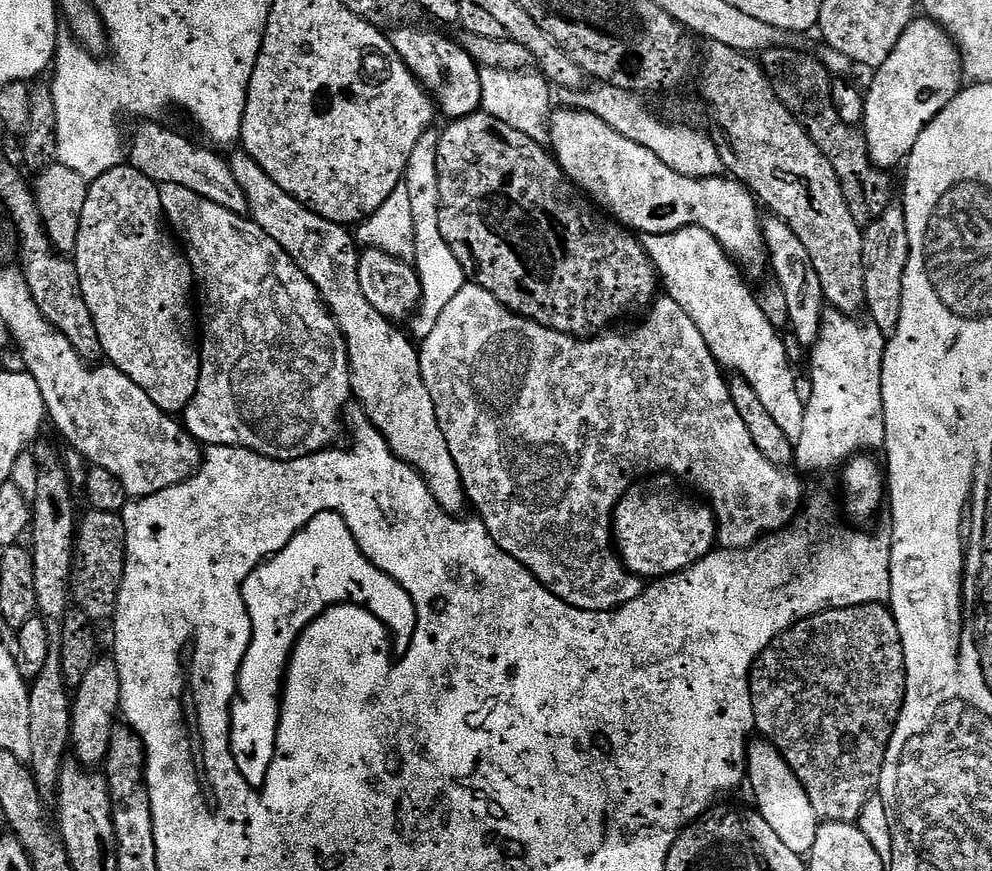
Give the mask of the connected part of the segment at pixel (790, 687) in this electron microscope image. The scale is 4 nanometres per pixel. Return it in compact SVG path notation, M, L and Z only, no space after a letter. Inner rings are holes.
M879 603L830 608L798 621L756 659L748 685L756 720L759 716L788 716L790 724L796 720L796 726L792 726L796 734L788 734L788 752L796 746L802 756L804 768L795 768L793 773L805 788L819 819L834 824L859 821L867 800L884 776L884 763L890 760L890 738L904 709L906 670L902 638L891 607Z

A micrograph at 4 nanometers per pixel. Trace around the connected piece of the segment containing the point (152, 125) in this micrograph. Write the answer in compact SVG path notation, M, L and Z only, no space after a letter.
M144 122L136 132L136 137L130 140L130 164L145 172L157 185L177 184L186 186L186 190L194 190L202 198L214 202L231 212L247 213L250 200L244 197L240 184L234 173L228 169L228 164L211 147L199 148L191 144L184 136L171 132L168 128L156 124L160 122Z

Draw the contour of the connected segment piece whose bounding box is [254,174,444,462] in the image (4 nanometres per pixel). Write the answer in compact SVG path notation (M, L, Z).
M260 174L257 175L256 180L256 200L254 196L254 204L260 208L276 208L277 216L276 220L278 225L271 227L272 237L284 247L285 252L287 252L289 258L292 260L292 263L298 265L304 273L310 278L310 282L314 282L314 286L320 291L320 299L324 301L327 309L331 312L333 318L336 320L336 324L340 327L340 332L344 335L344 341L348 347L348 373L352 375L352 396L355 399L360 399L360 404L364 407L364 412L366 415L372 419L372 424L381 432L383 439L386 441L386 448L389 452L392 451L394 455L397 456L400 460L426 460L425 462L435 461L436 456L436 444L438 448L438 442L443 441L444 435L440 429L440 423L436 417L436 411L434 410L434 402L430 398L430 390L426 390L426 382L422 378L422 372L420 370L420 354L417 348L417 345L414 343L411 344L402 333L399 332L397 325L393 321L387 320L382 314L378 314L378 310L374 310L374 306L370 306L370 302L366 302L366 298L362 294L360 289L360 283L358 282L358 266L360 265L360 252L356 244L352 241L352 236L347 227L335 224L329 220L324 220L317 212L312 212L308 208L304 207L303 204L300 204L293 196L288 195L287 192L283 192L281 188L276 187L276 183L268 179L267 176Z

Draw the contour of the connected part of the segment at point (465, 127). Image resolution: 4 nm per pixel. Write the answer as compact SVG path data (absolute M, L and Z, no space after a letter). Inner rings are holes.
M483 110L473 112L471 116L461 120L451 121L447 126L449 128L441 134L440 141L437 142L436 149L434 149L434 155L437 158L439 193L441 195L438 215L442 238L452 247L461 264L471 265L472 260L478 258L478 263L474 265L474 271L476 271L475 283L487 292L492 292L494 298L498 298L498 302L505 304L510 311L518 313L519 316L527 316L529 320L532 320L536 316L542 316L544 310L548 310L548 308L556 310L556 270L558 270L560 256L568 256L566 254L566 232L564 232L564 228L556 228L556 224L560 224L564 217L560 217L559 220L552 220L552 216L554 216L552 208L542 206L542 204L560 204L560 200L568 200L568 196L556 196L556 200L552 200L552 188L560 188L560 180L556 180L556 171L560 168L559 164L549 155L543 143L531 140L526 134L506 126L501 120L488 115ZM468 238L480 238L482 242L474 250L470 250L470 246L466 246Z

